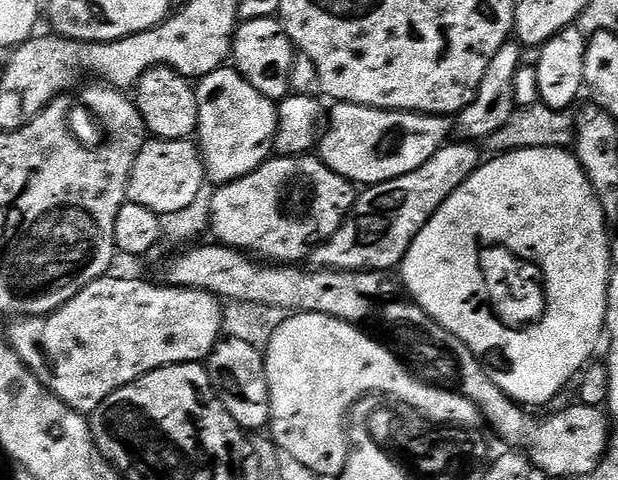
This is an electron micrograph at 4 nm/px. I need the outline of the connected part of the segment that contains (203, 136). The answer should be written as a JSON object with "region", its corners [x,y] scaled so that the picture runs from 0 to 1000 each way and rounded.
{"region":[[[364,135],[346,152],[330,158],[316,175],[320,210],[320,304],[330,333],[330,363],[343,385],[377,381],[417,352],[442,321],[450,269],[448,217],[424,202],[398,160],[392,160],[380,138]]]}

